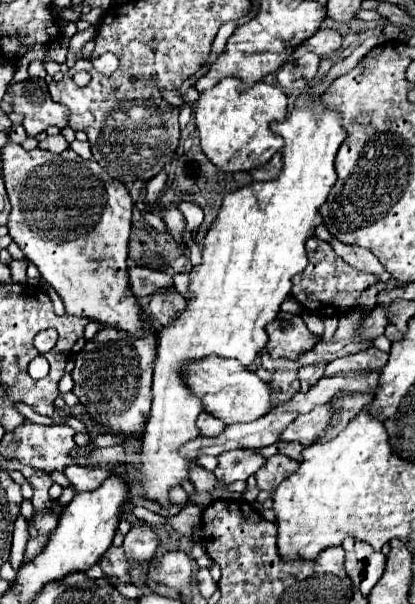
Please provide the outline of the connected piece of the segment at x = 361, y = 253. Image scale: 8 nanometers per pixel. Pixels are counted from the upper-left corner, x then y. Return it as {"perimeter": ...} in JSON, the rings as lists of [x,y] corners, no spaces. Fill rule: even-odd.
{"perimeter":[[[331,240],[331,244],[333,244],[333,250],[335,250],[335,254],[341,258],[341,260],[345,260],[349,266],[353,266],[353,268],[357,268],[357,270],[361,270],[361,272],[371,272],[371,274],[375,274],[377,276],[377,282],[389,282],[391,280],[391,276],[385,272],[385,268],[383,268],[383,264],[369,252],[369,250],[365,250],[365,248],[357,248],[357,246],[349,246],[349,244],[341,244],[339,240]]]}

